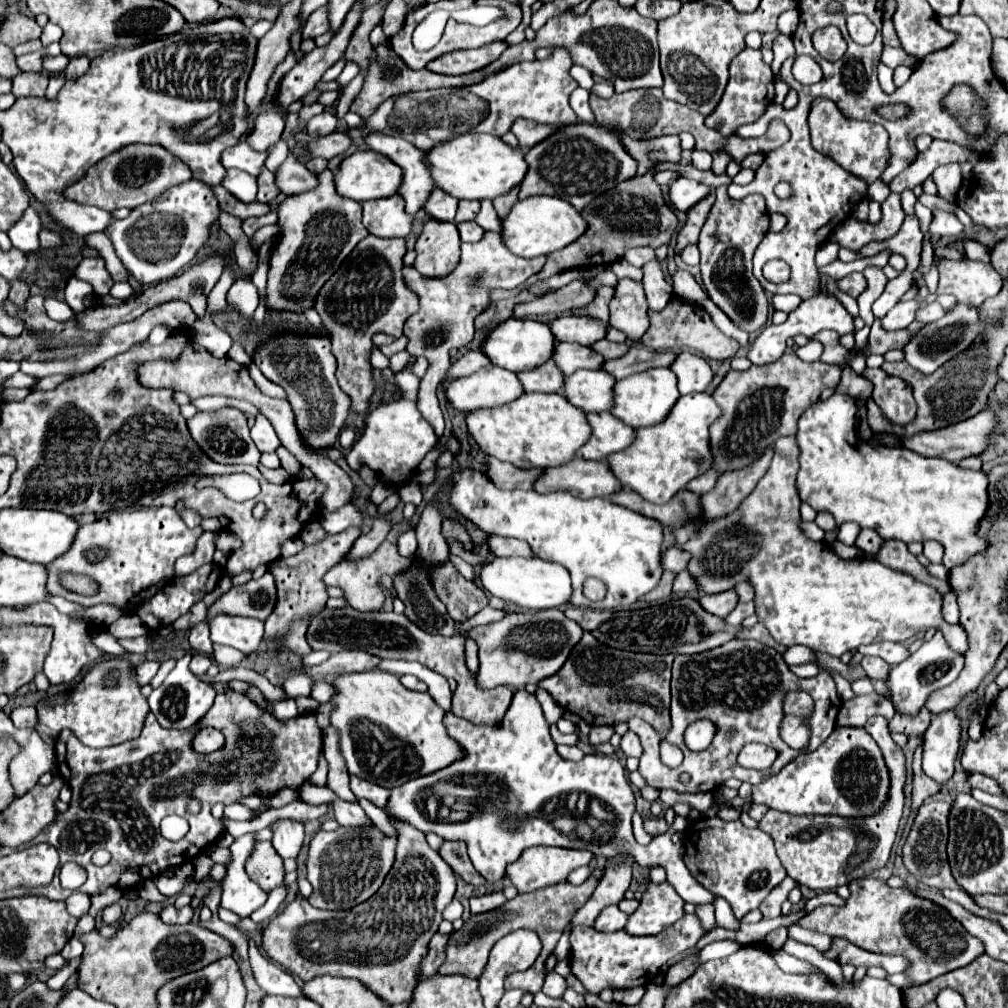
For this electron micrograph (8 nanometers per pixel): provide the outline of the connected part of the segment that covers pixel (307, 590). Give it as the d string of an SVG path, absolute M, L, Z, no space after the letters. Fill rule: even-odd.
M349 527L336 535L328 535L323 541L318 541L314 545L304 545L304 549L288 559L276 559L268 563L268 571L276 579L276 607L272 615L266 619L266 637L276 637L284 635L282 645L286 645L290 651L296 655L306 655L310 653L310 645L306 643L306 627L310 615L320 611L326 605L328 593L326 585L322 583L324 575L328 569L341 561L350 553L354 541L360 536L361 531L358 527Z

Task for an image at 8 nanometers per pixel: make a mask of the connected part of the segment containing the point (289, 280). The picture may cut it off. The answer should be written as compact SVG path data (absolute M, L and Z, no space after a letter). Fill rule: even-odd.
M324 169L316 175L318 185L310 191L286 197L278 205L280 233L274 237L274 251L268 261L266 309L304 313L312 309L324 283L338 271L350 251L368 231L362 225L360 203L344 199L332 187L332 171Z

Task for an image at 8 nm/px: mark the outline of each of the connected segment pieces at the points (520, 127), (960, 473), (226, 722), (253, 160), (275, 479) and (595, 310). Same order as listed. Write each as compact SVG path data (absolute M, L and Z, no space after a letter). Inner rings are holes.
M516 119L510 131L516 135L522 149L530 149L532 145L536 145L536 141L542 141L544 137L548 137L548 133L554 133L554 127L534 125L534 121L528 119Z
M834 393L828 399L810 405L800 421L796 441L800 447L798 479L796 489L800 499L808 503L814 511L828 511L838 525L846 521L856 521L860 527L874 529L882 539L896 539L904 543L934 539L944 547L944 567L952 569L962 565L970 555L986 547L986 539L976 537L978 523L988 507L986 493L986 473L962 469L946 459L922 457L908 449L890 449L866 445L858 435L854 435L856 425L856 403L854 397L846 393Z
M236 691L220 693L214 701L214 727L224 733L226 745L224 749L214 753L214 763L210 761L210 757L196 757L190 749L192 733L196 733L196 729L202 729L204 723L206 721L200 721L196 727L174 731L158 725L156 717L152 717L150 713L146 717L140 737L114 747L104 747L104 749L90 749L82 745L80 741L76 741L70 729L60 731L56 739L56 755L62 761L60 775L72 789L72 803L66 813L60 813L56 821L48 825L48 829L44 829L40 837L34 839L34 843L48 843L56 847L60 853L60 865L64 865L66 861L76 861L88 871L86 883L78 889L80 893L94 895L112 885L120 889L132 887L142 879L156 877L160 871L168 867L176 867L194 859L204 851L204 847L216 843L224 831L222 823L214 819L210 813L214 803L222 801L228 805L258 789L260 791L278 791L284 787L296 789L304 779L308 779L316 771L318 751L322 747L322 731L318 729L316 717L312 713L298 715L298 719L292 719L288 723L280 723L278 719L268 717L268 713L260 713L256 705L252 705L242 693L236 693ZM188 797L198 797L200 801L204 801L204 809L198 815L186 813ZM174 813L180 817L186 817L190 823L190 831L180 841L168 841L168 839L162 839L160 835L160 821L166 815L174 815ZM98 849L106 849L112 855L108 865L102 865L102 867L92 865L90 857Z
M240 141L234 147L228 147L220 157L220 161L226 169L236 167L236 169L246 171L250 175L256 175L260 171L260 167L264 165L264 159L266 159L266 153L252 151L244 141Z
M260 465L258 469L260 469L260 471L262 471L262 475L264 475L270 483L274 483L274 485L276 485L276 483L280 485L280 483L284 483L284 481L288 481L288 479L290 479L290 475L288 475L282 467L280 467L280 469L266 469L264 465Z
M596 293L596 301L584 309L576 309L576 315L584 315L584 317L592 317L592 319L598 319L602 321L604 325L608 325L610 321L610 311L608 311L608 303L610 299L614 297L614 293Z

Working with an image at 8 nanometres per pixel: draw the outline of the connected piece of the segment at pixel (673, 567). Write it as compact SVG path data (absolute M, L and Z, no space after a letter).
M670 547L670 549L664 551L662 557L660 557L662 569L664 569L664 571L672 571L672 573L682 571L682 569L686 567L686 563L688 563L688 553L680 551L678 547Z

